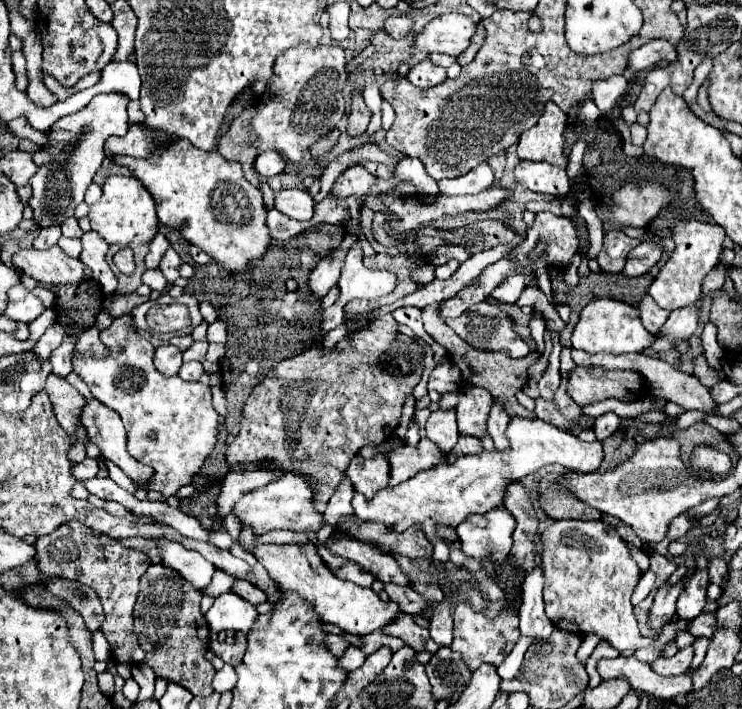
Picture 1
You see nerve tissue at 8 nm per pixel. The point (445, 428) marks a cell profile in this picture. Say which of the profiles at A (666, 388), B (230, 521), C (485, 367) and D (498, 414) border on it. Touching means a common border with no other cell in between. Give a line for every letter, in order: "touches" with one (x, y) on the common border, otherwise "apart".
A: apart
B: apart
C: apart
D: apart

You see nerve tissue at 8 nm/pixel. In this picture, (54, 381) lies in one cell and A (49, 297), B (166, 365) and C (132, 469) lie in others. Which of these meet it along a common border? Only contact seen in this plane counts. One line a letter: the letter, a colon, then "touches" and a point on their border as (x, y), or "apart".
A: apart
B: apart
C: touches (80, 411)

